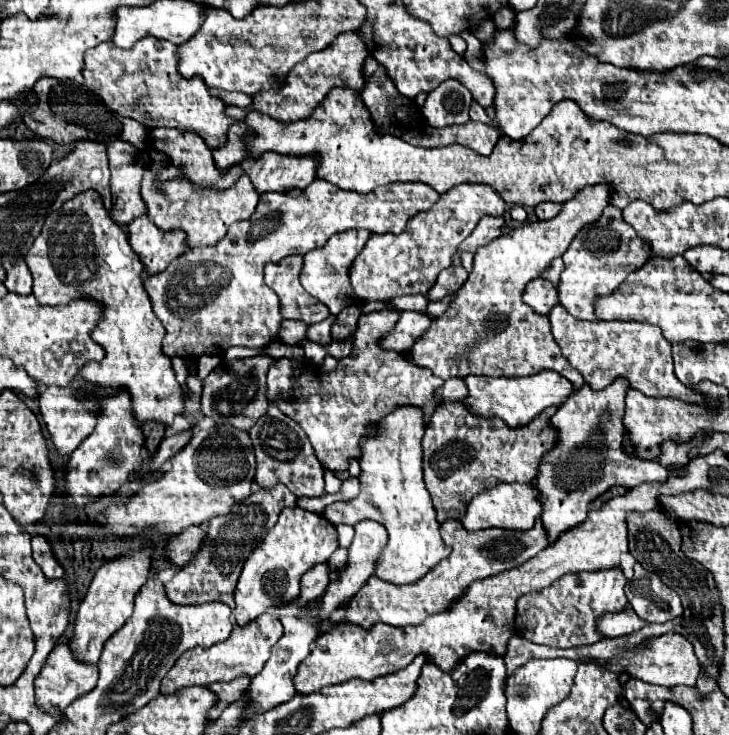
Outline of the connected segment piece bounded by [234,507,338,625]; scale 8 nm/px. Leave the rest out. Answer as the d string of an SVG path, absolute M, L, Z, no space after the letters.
M300 507L282 509L278 523L266 539L252 551L240 573L234 591L234 619L238 625L248 625L270 607L280 607L298 599L300 577L314 565L328 561L338 549L336 527L318 513Z

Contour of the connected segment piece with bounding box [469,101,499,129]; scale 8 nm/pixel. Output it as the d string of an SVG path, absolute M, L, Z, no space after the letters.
M473 101L469 110L470 119L474 121L483 121L499 129L497 121L495 119L488 119L488 115L485 112L486 110L481 105L476 105L476 101Z

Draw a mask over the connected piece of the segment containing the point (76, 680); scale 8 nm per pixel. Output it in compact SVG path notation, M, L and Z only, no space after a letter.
M68 643L56 645L52 649L52 653L48 655L40 675L34 681L36 705L42 711L50 711L52 707L66 709L76 697L80 697L82 693L90 693L90 689L94 689L96 681L98 681L98 667L96 665L84 665L84 663L76 661L70 647L68 647Z

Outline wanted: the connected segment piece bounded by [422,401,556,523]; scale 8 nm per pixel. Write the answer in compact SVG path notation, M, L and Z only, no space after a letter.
M448 401L438 406L432 415L430 425L426 427L426 437L422 439L422 469L424 469L424 483L432 497L436 519L440 523L448 519L460 519L466 513L466 505L470 499L500 481L518 481L518 483L532 483L536 477L536 469L540 463L540 457L548 453L556 443L556 431L548 425L548 415L542 413L530 425L524 425L522 429L510 429L504 421L498 419L484 419L472 415L461 402Z

